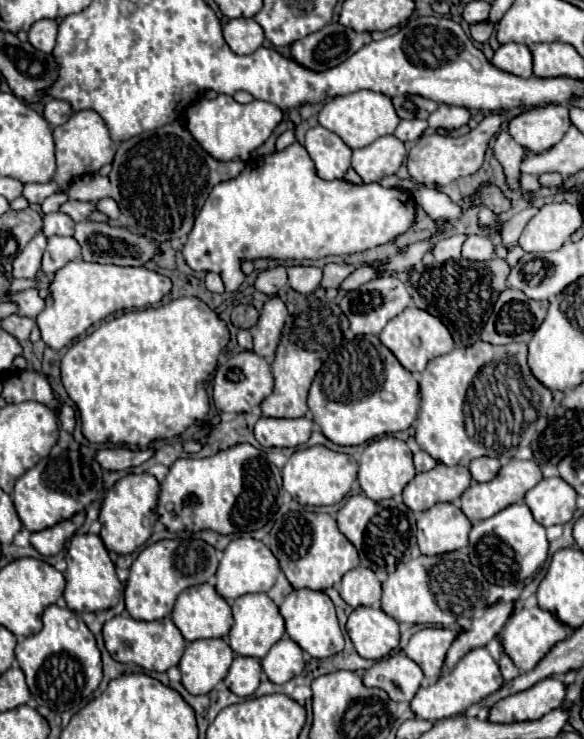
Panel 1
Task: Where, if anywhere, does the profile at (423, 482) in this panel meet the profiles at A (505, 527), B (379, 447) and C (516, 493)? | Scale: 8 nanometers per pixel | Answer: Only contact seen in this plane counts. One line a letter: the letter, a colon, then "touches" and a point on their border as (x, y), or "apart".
A: apart
B: touches (407, 484)
C: touches (465, 490)

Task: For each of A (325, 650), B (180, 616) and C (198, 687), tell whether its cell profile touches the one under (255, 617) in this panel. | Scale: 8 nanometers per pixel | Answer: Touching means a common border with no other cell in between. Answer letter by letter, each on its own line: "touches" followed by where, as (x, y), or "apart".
A: touches (283, 619)
B: touches (232, 620)
C: touches (230, 647)

